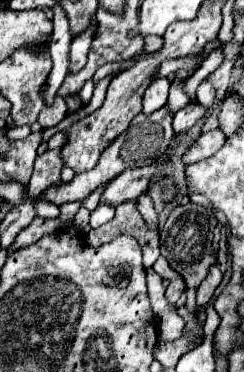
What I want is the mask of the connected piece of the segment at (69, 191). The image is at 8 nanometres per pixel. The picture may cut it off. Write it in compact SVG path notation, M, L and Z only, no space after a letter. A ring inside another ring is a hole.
M161 107L159 111L151 113L151 115L137 115L131 125L127 127L127 133L121 133L103 153L101 153L101 159L97 163L95 169L91 171L85 171L85 173L79 173L75 175L69 183L61 183L59 187L49 187L43 197L47 197L49 201L53 201L55 205L63 205L63 203L69 203L69 201L77 201L77 199L83 199L87 197L93 189L97 189L99 185L103 183L109 183L111 179L115 179L121 171L125 169L131 169L131 167L143 167L143 165L149 165L155 161L155 157L159 157L167 143L171 141L171 137L175 135L173 129L171 129L171 119L173 115Z

